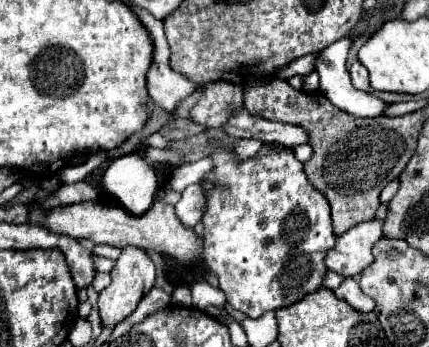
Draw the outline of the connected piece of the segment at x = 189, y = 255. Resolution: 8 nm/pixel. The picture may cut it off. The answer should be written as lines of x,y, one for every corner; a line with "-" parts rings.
86,201
86,203
76,203
76,205
66,205
66,207
56,207
50,213
46,213
40,205
32,207
30,213
30,223
44,225
54,233
64,233
76,239
90,239
92,243
108,243
114,247
140,247
140,249
154,249
162,255
170,255
180,263
196,265
202,259
202,239
196,237
192,229
186,229
176,213
174,205
168,205
164,201
154,201
154,205
142,213
142,215
132,215
124,207
108,207
100,205
96,201

